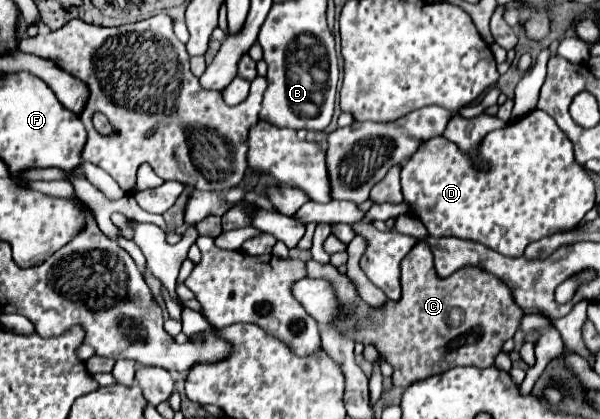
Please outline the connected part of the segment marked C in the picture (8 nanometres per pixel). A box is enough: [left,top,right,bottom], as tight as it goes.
[306,214,524,388]

